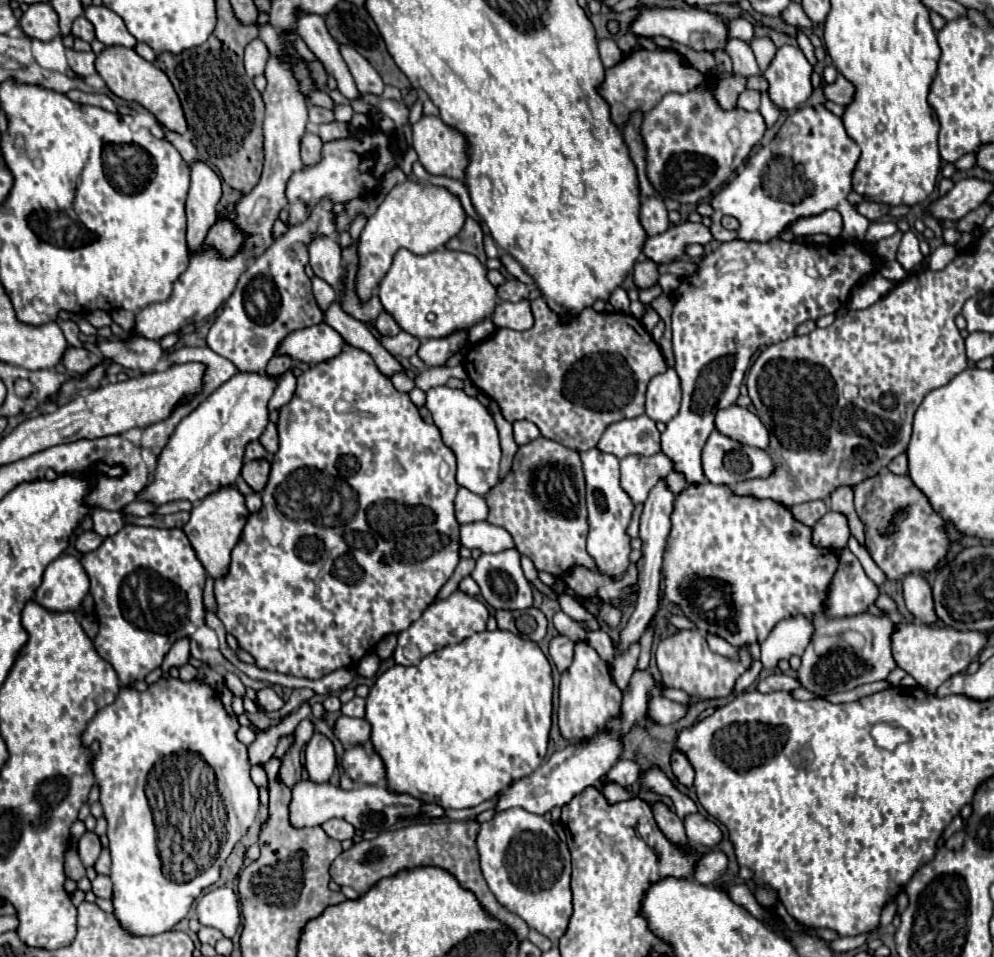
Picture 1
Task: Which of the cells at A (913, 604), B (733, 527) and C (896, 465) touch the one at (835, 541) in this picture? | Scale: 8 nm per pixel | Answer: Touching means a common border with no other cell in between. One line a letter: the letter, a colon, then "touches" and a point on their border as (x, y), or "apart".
A: apart
B: touches (817, 546)
C: apart

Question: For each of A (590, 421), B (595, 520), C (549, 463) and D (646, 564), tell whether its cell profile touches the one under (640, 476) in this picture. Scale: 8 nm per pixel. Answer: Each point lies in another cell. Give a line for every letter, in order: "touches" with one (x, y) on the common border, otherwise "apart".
A: apart
B: touches (622, 487)
C: apart
D: touches (651, 488)

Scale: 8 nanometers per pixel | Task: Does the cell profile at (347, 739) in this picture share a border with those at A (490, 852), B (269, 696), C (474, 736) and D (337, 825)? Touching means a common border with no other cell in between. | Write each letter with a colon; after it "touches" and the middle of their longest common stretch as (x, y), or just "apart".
A: apart
B: apart
C: touches (370, 727)
D: apart

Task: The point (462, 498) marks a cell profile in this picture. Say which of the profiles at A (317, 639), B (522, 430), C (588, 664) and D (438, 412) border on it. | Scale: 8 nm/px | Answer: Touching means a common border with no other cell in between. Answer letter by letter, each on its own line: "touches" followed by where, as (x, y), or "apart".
A: touches (453, 506)
B: apart
C: apart
D: touches (472, 490)

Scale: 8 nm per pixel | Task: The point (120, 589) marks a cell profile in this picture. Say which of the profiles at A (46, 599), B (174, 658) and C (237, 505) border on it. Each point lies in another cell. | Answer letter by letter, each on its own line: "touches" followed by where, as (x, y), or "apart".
A: touches (86, 573)
B: touches (171, 646)
C: touches (195, 552)

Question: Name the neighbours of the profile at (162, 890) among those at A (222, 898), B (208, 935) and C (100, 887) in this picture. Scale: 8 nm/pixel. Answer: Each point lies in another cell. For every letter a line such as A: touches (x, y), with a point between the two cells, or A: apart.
A: touches (202, 893)
B: apart
C: touches (112, 887)

